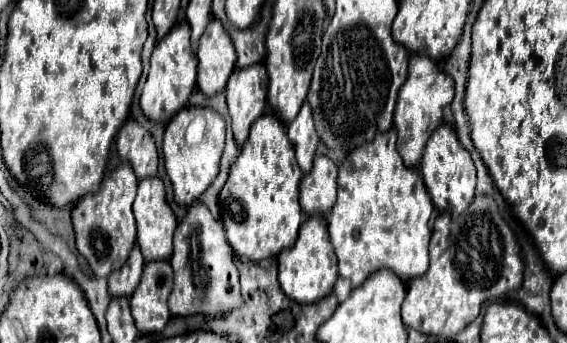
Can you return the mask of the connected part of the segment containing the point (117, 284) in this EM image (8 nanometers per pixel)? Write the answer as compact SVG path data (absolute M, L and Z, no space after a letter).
M135 244L133 250L131 250L131 256L129 256L129 262L115 270L109 278L107 278L107 290L109 290L109 296L111 298L117 298L117 296L127 296L131 298L133 290L137 290L137 282L141 278L141 270L145 266L145 260L143 260L143 254L139 250L139 246Z

